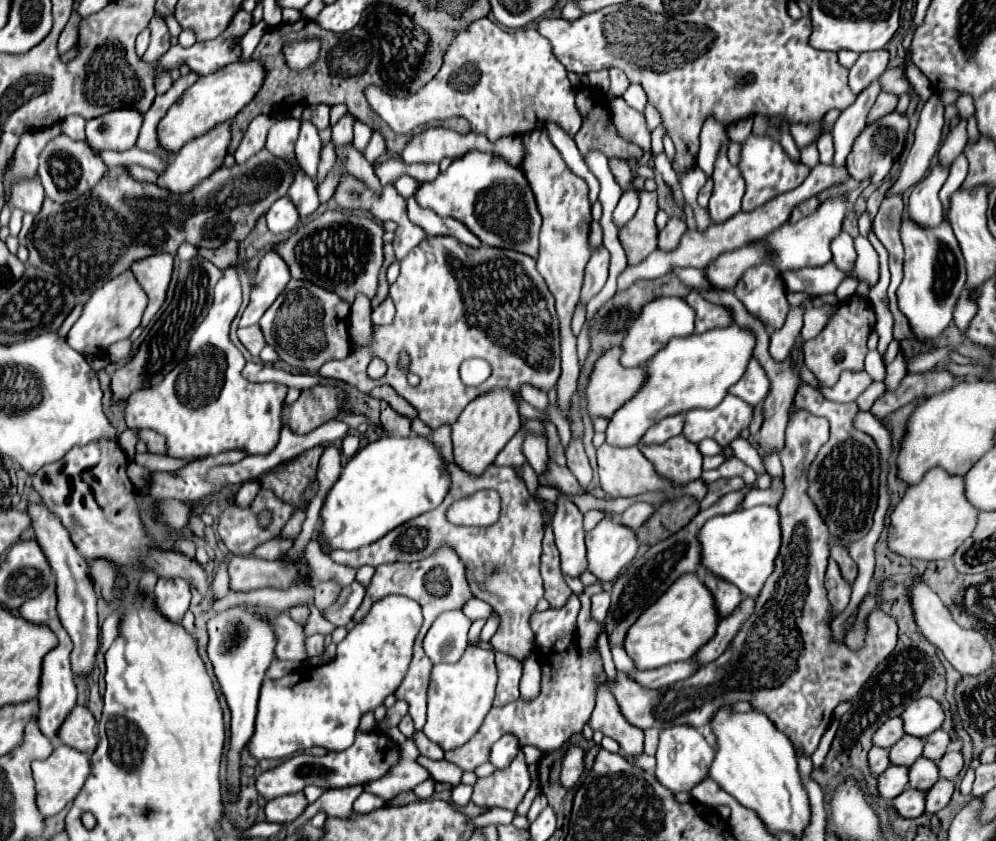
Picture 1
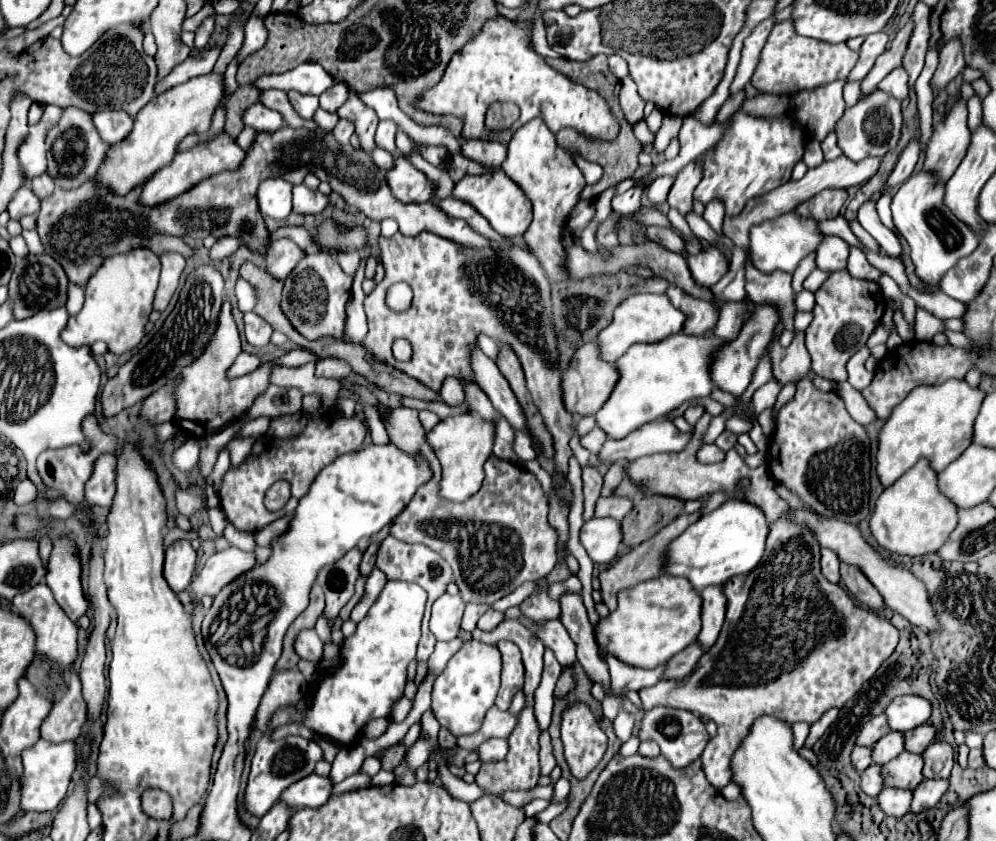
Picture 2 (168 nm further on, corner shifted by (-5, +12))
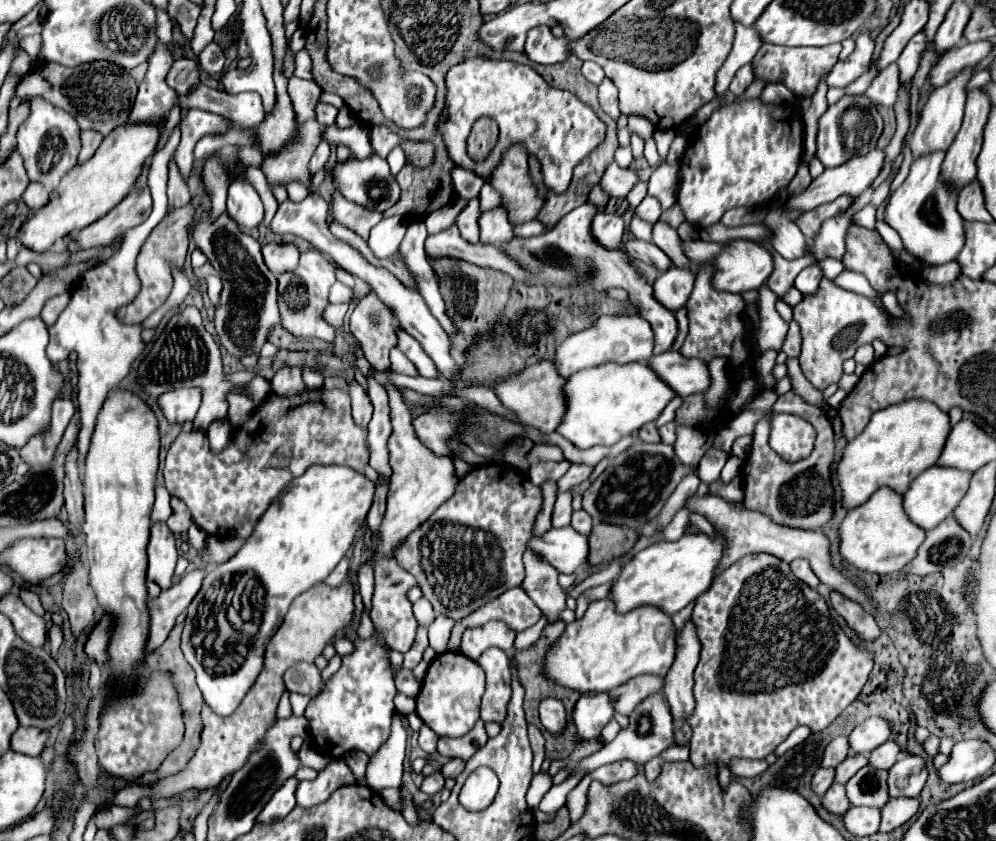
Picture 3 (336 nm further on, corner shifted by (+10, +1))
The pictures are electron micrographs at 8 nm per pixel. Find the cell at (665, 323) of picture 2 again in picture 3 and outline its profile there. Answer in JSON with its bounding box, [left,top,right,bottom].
[552,315,654,379]

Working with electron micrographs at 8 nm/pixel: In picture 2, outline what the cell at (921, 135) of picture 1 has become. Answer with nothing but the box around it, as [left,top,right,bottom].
[931,40,965,94]

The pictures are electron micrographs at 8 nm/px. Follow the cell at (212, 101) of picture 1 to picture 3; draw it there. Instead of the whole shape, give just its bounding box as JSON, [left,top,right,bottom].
[14,123,160,253]

